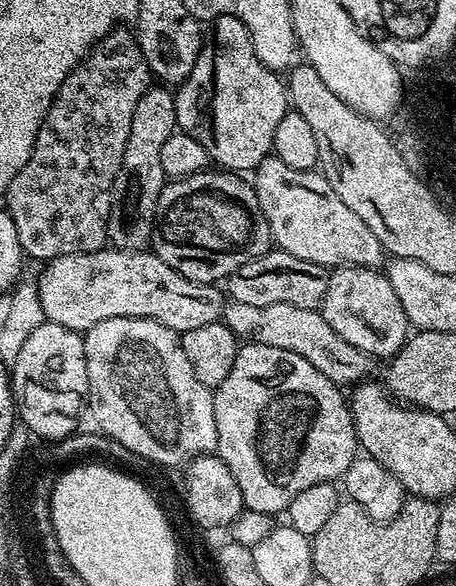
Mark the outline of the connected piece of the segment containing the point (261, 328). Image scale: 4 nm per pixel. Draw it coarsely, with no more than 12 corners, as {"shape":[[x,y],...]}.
{"shape":[[231,302],[239,340],[304,357],[339,385],[369,376],[371,356],[321,310]]}

